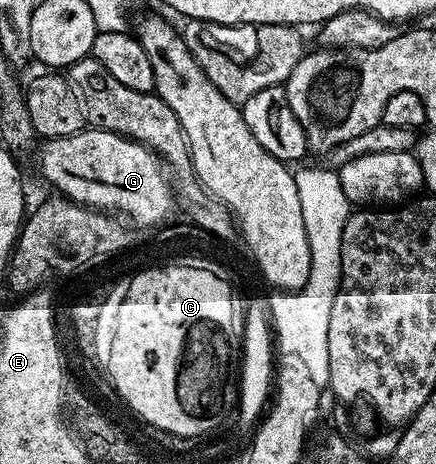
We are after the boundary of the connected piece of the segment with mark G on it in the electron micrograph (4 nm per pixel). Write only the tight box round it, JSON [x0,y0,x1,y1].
[37,129,176,229]

